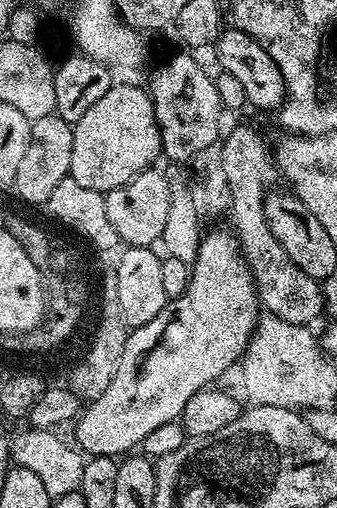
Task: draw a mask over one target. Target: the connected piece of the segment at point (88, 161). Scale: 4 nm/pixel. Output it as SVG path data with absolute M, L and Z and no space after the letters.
M117 81L73 124L69 178L79 181L86 189L104 193L135 178L139 172L150 170L161 154L153 98L144 86Z

